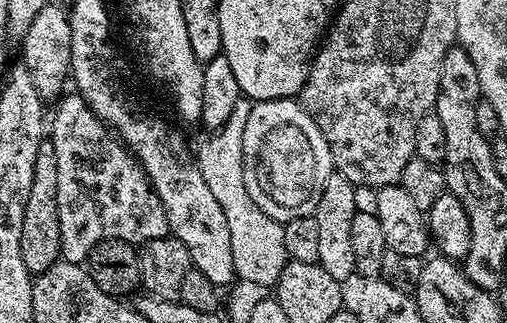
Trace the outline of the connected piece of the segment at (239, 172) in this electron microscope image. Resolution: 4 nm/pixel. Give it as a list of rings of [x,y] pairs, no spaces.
[[[239,98],[237,105],[233,105],[233,113],[229,113],[229,121],[214,132],[215,135],[200,151],[197,151],[197,162],[201,169],[201,177],[205,177],[213,197],[217,197],[217,205],[221,205],[221,213],[225,213],[225,221],[229,221],[229,239],[233,245],[233,261],[235,274],[245,282],[256,282],[268,289],[278,284],[289,256],[285,247],[285,233],[280,220],[269,217],[253,201],[247,188],[247,164],[243,161],[243,142],[245,141],[245,121],[249,121],[252,104],[246,98]]]

